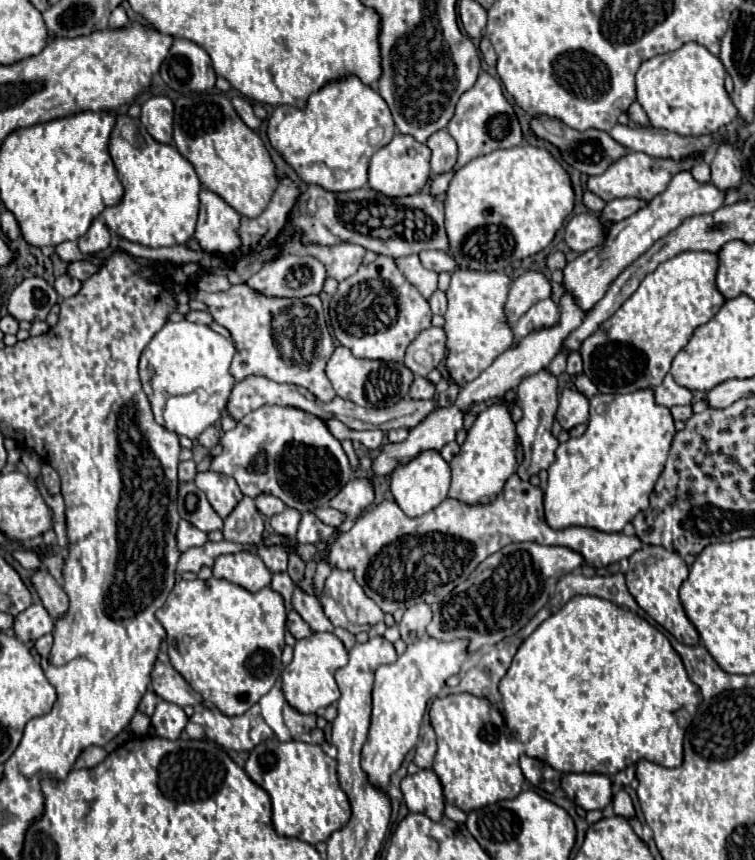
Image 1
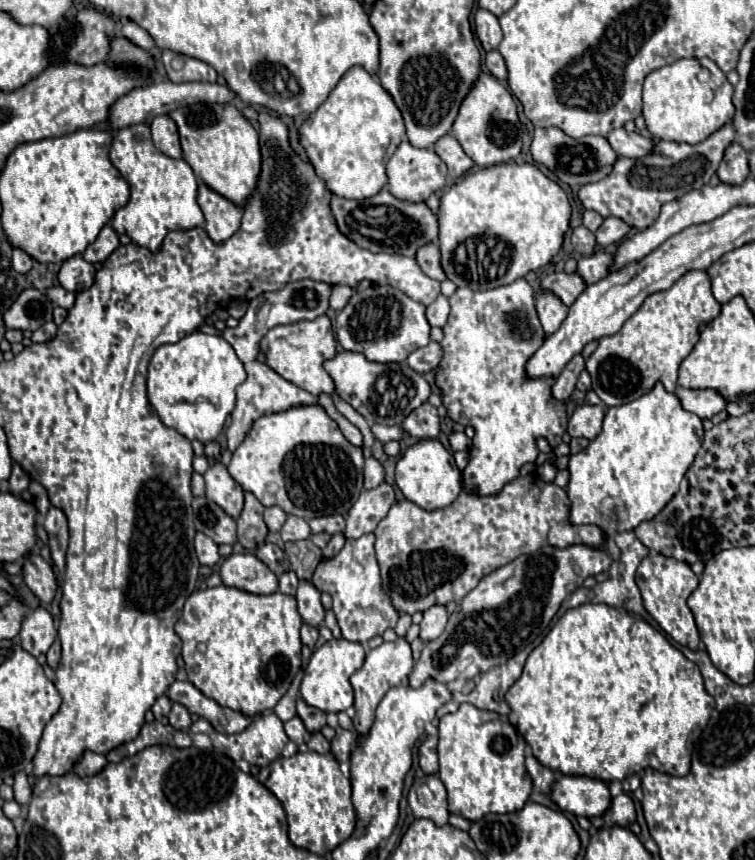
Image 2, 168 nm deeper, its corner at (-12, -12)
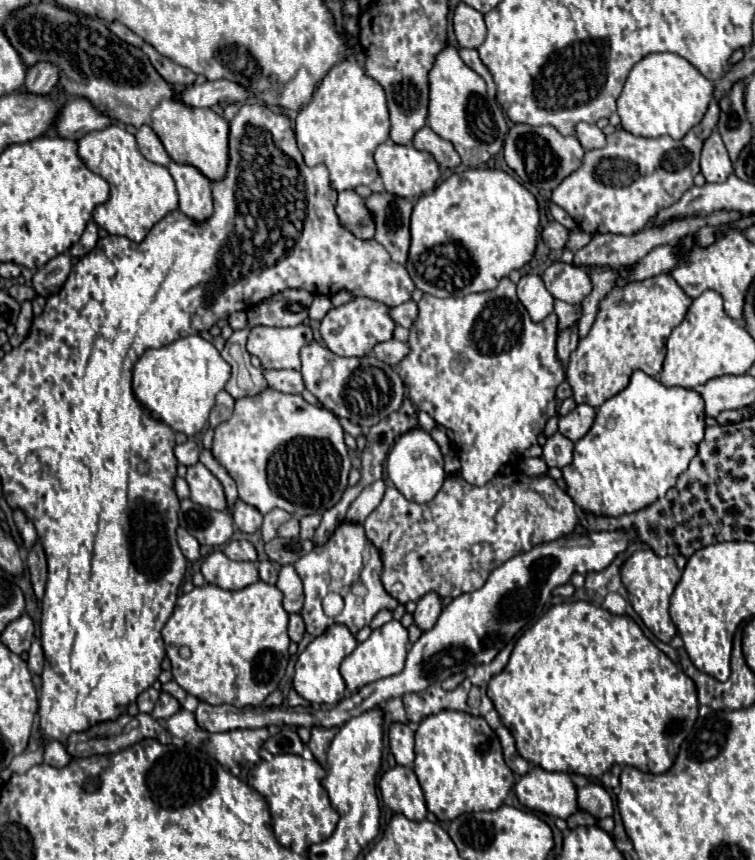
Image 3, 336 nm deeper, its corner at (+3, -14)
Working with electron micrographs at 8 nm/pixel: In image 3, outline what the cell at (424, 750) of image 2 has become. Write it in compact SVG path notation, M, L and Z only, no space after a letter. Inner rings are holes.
M404 724L390 728L390 750L400 766L412 766L414 762L414 732Z

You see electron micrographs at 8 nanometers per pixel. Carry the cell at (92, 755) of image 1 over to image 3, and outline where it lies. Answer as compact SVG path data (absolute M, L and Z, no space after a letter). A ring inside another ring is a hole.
M54 740L54 742L48 742L44 746L44 762L46 764L50 764L54 768L62 768L62 766L68 766L70 760L72 760L72 756L66 752L64 744Z

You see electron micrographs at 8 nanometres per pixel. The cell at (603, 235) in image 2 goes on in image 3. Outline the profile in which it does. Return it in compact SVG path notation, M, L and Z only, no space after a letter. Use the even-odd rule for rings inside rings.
M582 230L572 232L572 234L570 234L570 240L568 240L568 244L566 244L566 248L570 248L572 252L578 252L578 250L584 248L590 240L592 240L592 234L588 234L588 232L582 232Z

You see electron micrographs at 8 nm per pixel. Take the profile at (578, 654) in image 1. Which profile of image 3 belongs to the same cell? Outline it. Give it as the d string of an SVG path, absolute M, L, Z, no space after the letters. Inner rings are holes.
M566 602L566 604L558 604L554 608L550 608L532 628L528 628L520 640L516 642L510 662L506 664L506 668L496 674L490 684L488 684L488 698L494 702L494 708L500 714L502 724L510 730L510 734L516 740L516 748L522 754L524 760L528 760L534 766L540 766L544 770L552 770L552 772L568 772L568 774L582 774L586 778L600 778L604 772L608 772L614 764L620 766L634 766L638 770L650 772L650 774L664 774L668 772L668 768L672 766L672 756L668 752L668 724L672 722L682 722L686 731L691 730L698 718L698 696L696 696L696 686L694 682L684 674L684 670L672 662L664 652L660 652L640 630L640 626L628 618L628 616L614 616L610 614L606 608L602 606L594 606L588 602Z

